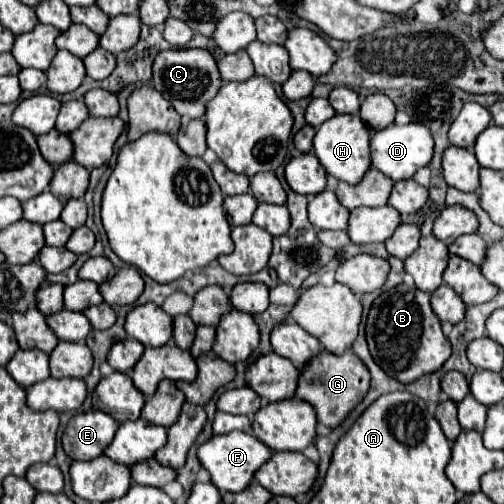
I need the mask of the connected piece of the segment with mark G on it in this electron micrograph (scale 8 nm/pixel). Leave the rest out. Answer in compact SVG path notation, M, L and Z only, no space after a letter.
M323 350L319 356L311 360L309 368L303 368L295 396L301 400L307 400L317 410L317 420L321 424L329 428L337 428L365 398L369 390L369 382L371 382L371 376L367 366L351 350L347 350L343 356L335 356Z

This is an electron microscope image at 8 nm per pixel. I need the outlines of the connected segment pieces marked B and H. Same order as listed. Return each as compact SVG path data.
M399 284L397 288L383 292L369 310L365 332L375 362L403 384L439 370L451 356L451 344L441 330L441 320L431 308L429 294L413 284Z
M335 114L327 122L323 122L323 126L317 128L317 134L313 138L313 150L329 176L335 176L337 180L347 184L359 184L367 168L371 166L369 140L371 132L363 124L359 114Z

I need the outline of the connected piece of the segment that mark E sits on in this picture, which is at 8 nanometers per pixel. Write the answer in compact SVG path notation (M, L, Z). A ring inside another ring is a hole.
M91 410L71 418L63 434L63 448L71 460L93 460L105 452L119 422L107 412Z

